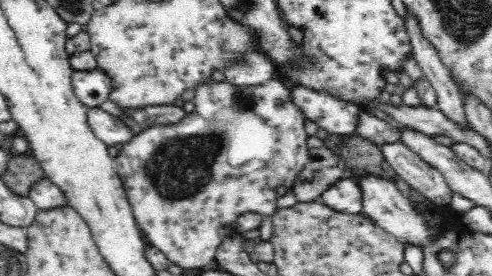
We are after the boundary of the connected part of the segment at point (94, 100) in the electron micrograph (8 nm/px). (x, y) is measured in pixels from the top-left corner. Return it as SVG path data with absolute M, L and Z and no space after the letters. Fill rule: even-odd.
M72 71L70 75L72 93L87 107L101 106L107 101L108 80L100 71L82 72Z

